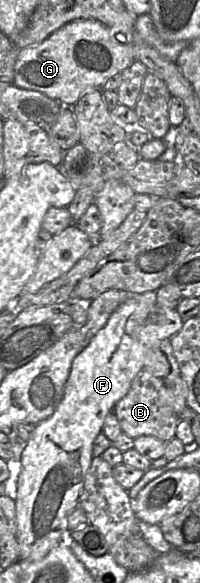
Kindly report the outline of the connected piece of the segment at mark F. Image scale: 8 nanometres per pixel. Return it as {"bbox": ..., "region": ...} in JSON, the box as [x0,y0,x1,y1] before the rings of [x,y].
{"bbox":[16,292,184,561],"region":[[[154,292],[131,296],[110,315],[105,326],[74,358],[63,397],[54,414],[38,424],[20,458],[20,473],[16,489],[16,524],[20,560],[39,561],[62,541],[67,543],[67,518],[78,506],[86,474],[93,460],[93,444],[102,431],[106,417],[130,390],[134,378],[142,371],[149,349],[165,339],[171,339],[184,320],[176,310],[156,303]]]}

